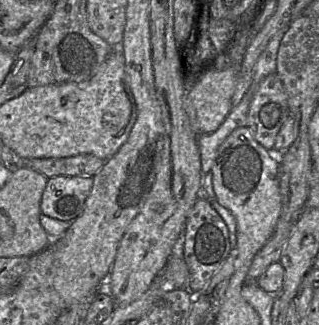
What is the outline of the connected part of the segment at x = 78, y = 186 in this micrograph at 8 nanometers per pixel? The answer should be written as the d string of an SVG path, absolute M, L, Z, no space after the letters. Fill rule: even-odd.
M90 176L48 178L40 210L51 218L72 222L83 213L92 186L93 177Z

